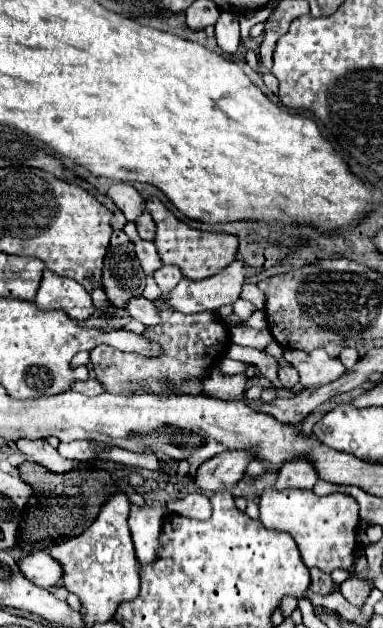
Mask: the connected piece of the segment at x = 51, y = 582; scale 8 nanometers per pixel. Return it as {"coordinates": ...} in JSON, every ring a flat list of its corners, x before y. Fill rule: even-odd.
{"coordinates":[[32,552,24,558,18,560,20,570,24,572,24,576,28,576,28,580,40,584,40,586,56,586,60,582,60,578,64,576,64,568,60,562,56,562,50,554,46,552]]}

